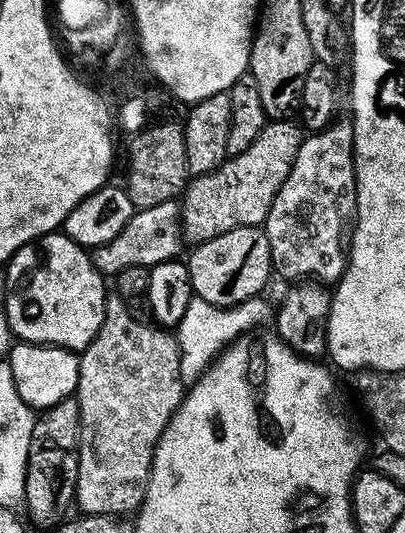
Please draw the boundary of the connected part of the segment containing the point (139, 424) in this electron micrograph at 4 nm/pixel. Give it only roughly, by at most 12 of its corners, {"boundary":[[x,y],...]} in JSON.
{"boundary":[[107,295],[82,349],[76,508],[146,500],[177,339]]}

